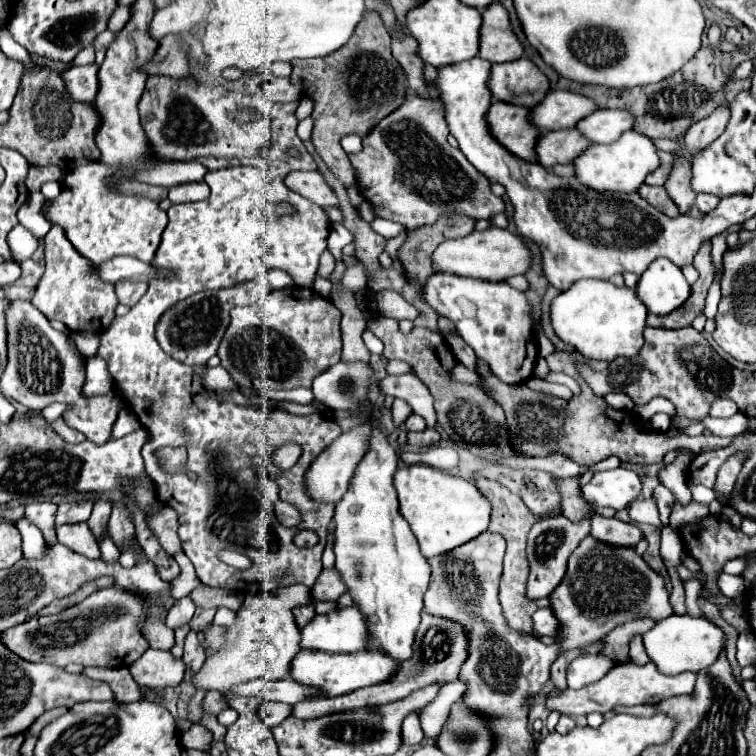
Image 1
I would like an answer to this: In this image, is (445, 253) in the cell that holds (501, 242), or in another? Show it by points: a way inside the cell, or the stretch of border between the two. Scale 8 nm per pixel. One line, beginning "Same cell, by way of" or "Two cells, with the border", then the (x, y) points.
Same cell, by way of (492, 243)

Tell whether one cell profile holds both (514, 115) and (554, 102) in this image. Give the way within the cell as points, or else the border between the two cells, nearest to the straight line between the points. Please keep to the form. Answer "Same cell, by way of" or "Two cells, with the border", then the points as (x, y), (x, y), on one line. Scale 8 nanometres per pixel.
Two cells, with the border (531, 109), (530, 113), (528, 114), (528, 122), (532, 123), (532, 126), (535, 126), (539, 130), (539, 133), (541, 135)

